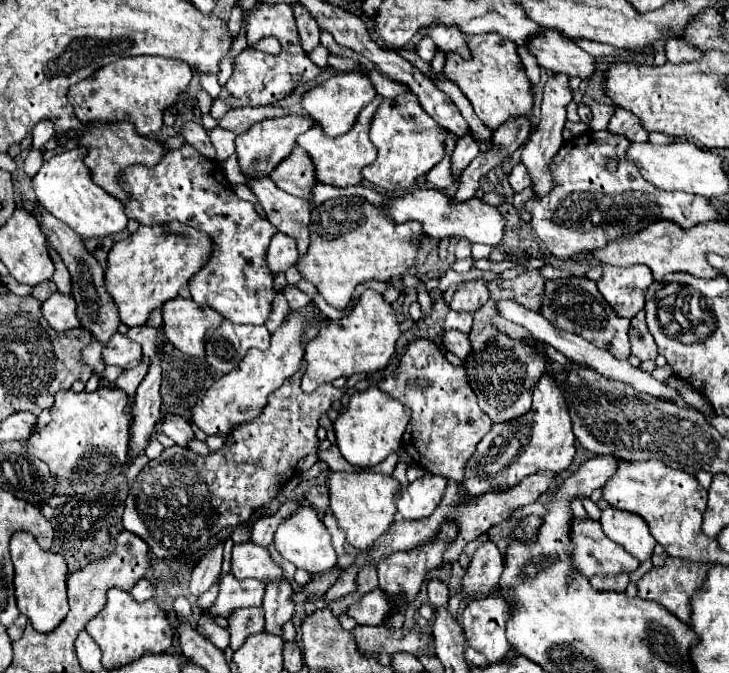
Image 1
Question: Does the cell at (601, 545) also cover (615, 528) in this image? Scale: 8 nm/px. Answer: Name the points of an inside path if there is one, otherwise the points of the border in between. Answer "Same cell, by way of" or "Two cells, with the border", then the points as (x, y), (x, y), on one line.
Two cells, with the border (599, 521), (605, 536), (625, 548), (640, 563)

